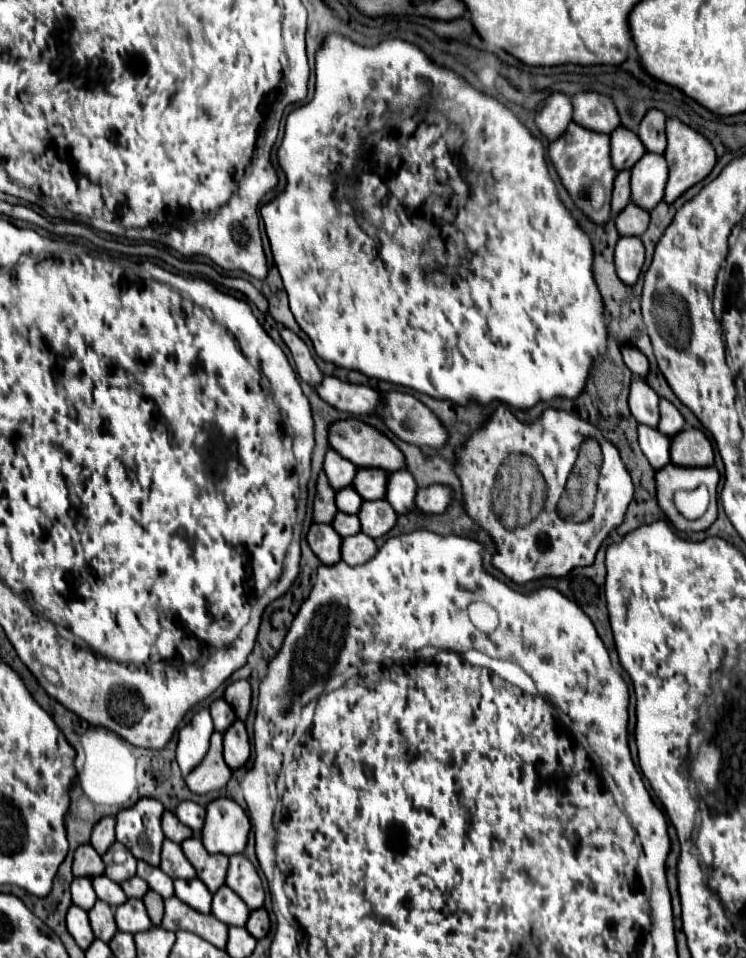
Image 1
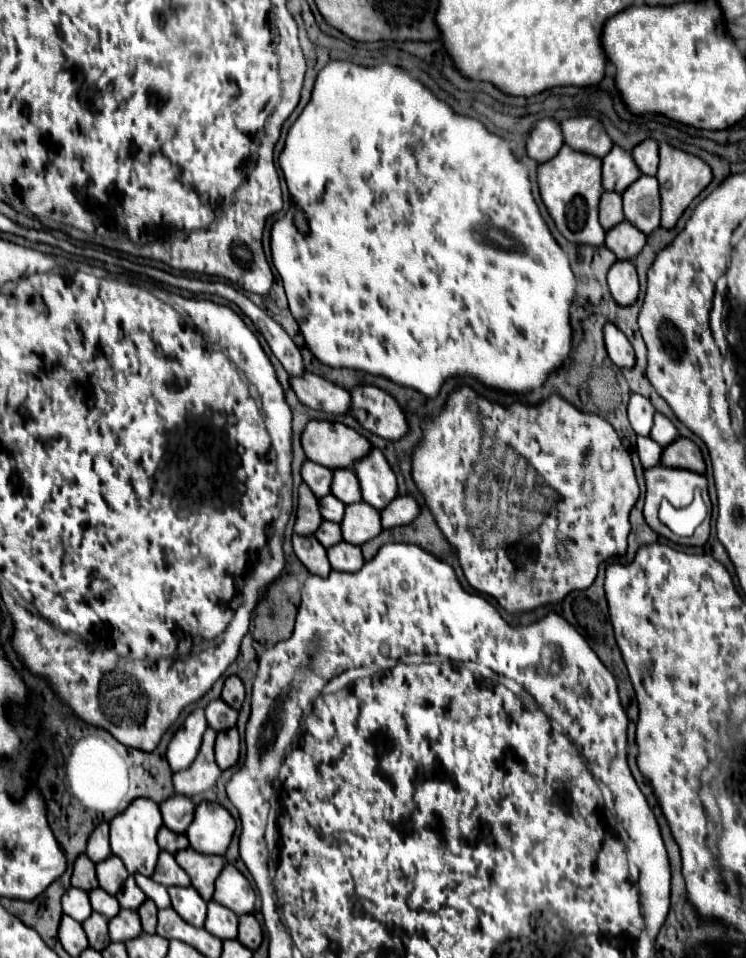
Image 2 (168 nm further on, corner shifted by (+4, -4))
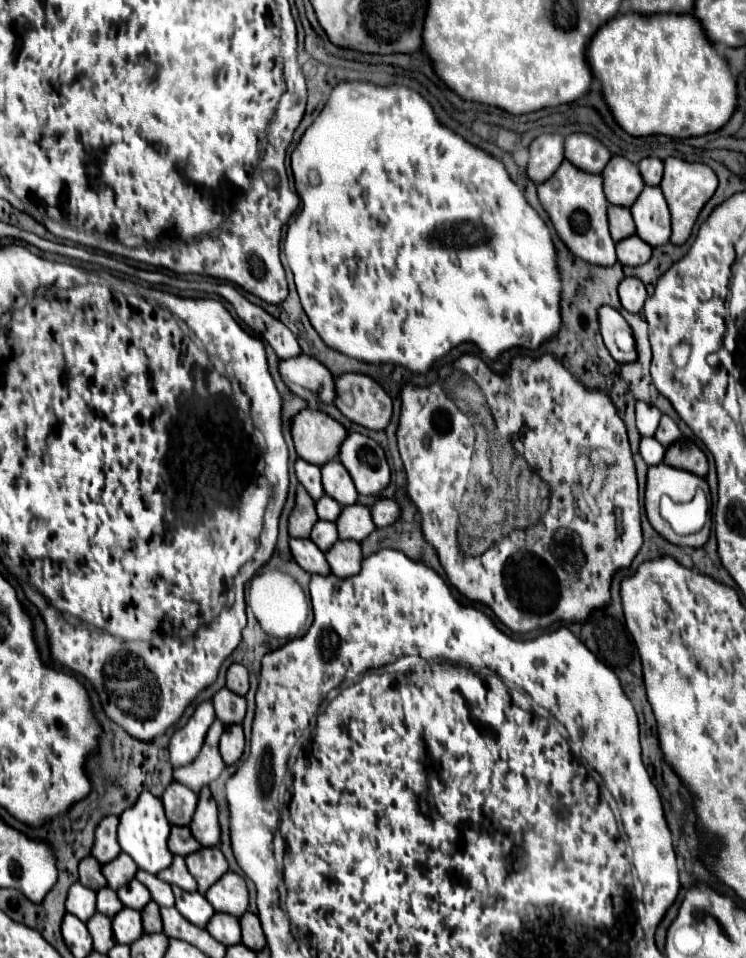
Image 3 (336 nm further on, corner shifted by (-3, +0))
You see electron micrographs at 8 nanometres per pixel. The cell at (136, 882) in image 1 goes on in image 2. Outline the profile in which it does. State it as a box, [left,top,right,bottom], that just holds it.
[115,876,145,910]

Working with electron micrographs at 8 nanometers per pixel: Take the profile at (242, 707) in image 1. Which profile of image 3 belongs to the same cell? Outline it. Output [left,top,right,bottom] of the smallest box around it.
[226,664,248,696]

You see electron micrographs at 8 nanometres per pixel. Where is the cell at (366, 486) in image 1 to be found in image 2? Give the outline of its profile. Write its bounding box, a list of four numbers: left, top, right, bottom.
[331,468,361,506]

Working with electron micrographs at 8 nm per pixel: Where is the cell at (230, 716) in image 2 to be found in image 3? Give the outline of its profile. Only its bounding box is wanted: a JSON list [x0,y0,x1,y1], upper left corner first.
[212,688,246,726]

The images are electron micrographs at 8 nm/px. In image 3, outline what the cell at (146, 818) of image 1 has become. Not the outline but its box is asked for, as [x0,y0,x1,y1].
[118,792,172,874]

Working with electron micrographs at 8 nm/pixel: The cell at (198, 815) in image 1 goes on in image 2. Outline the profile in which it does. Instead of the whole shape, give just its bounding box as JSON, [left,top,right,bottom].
[159,794,195,834]

